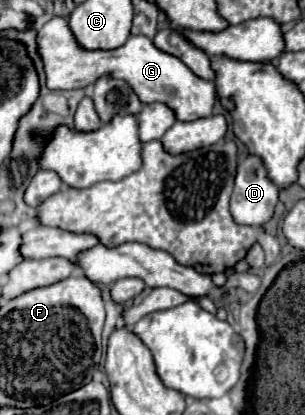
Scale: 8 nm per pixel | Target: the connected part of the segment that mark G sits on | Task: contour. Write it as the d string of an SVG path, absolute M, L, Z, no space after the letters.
M52 17L38 31L36 43L48 89L78 89L94 83L102 75L112 75L116 79L124 79L136 91L142 103L166 103L178 121L196 121L212 115L216 103L214 81L196 77L178 57L156 49L148 37L130 35L130 39L118 49L86 51L76 43L68 23L62 17Z

